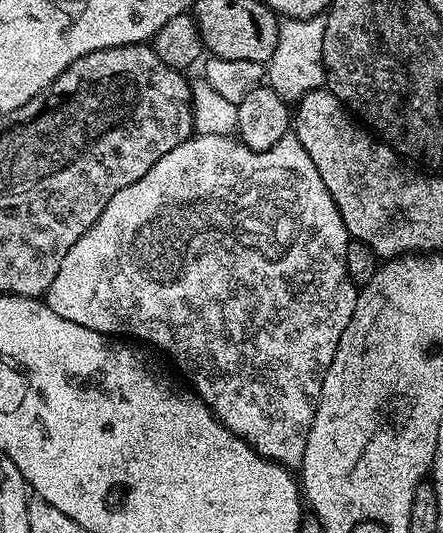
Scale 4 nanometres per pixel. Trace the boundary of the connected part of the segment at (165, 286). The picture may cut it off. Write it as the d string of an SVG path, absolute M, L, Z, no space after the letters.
M294 131L286 132L276 146L259 152L233 135L195 134L189 140L180 142L176 150L168 150L168 154L164 154L164 158L160 158L160 162L156 162L156 166L152 166L152 170L148 170L140 182L132 182L132 186L116 190L112 202L104 206L104 214L100 214L80 242L76 242L76 246L64 254L60 271L44 293L44 302L52 311L60 314L60 318L68 318L68 322L76 322L76 326L88 326L115 338L135 336L159 348L164 355L171 356L175 366L190 379L189 387L197 392L229 432L236 433L264 458L294 470L301 465L304 446L308 446L308 430L314 421L324 374L328 374L336 346L340 346L340 334L344 334L344 326L352 322L352 310L356 310L359 289L348 278L346 269L346 251L350 241L344 218L340 218L340 210L336 210L336 202L332 202L328 186L324 186L324 178L320 178L320 170L316 170L312 158L308 158L308 150L300 146L300 138L296 138Z

